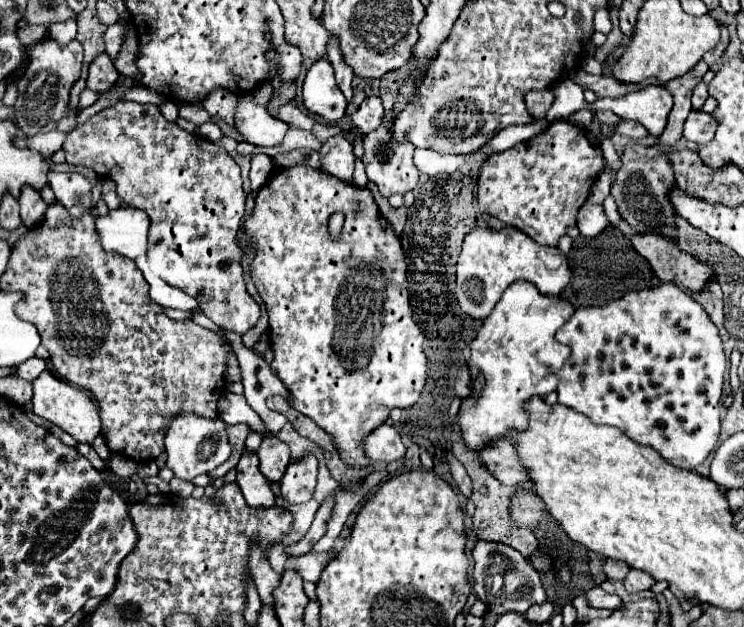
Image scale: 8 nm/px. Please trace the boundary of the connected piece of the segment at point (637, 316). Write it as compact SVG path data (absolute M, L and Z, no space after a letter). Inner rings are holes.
M663 283L655 289L645 289L645 291L631 291L631 293L623 295L621 299L615 299L615 301L603 305L603 307L577 309L569 317L569 321L557 331L555 339L563 345L569 345L569 349L571 349L571 355L565 361L565 365L555 371L555 375L559 377L559 385L557 385L559 399L557 401L561 405L571 407L571 409L587 415L597 425L619 427L629 439L633 439L639 445L647 445L647 447L655 449L663 459L667 459L671 465L681 467L681 469L695 469L713 451L717 437L719 437L719 409L721 409L721 395L723 395L727 361L725 361L725 353L723 353L723 347L721 347L721 337L717 333L717 327L711 323L705 309L691 295L681 291L675 283Z

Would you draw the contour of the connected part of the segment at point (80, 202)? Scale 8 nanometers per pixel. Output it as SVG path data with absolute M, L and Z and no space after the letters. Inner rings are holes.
M49 173L49 185L55 193L55 201L61 203L73 217L81 217L83 213L89 213L93 209L91 203L91 183L81 173ZM77 189L89 189L89 197L77 195Z

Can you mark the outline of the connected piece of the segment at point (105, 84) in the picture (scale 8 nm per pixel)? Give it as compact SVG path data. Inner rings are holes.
M101 53L101 57L95 57L95 61L89 67L89 77L87 77L87 87L95 93L103 93L107 89L111 89L117 81L119 73L113 67L109 55Z

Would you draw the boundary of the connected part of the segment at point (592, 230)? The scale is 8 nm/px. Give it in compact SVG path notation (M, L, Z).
M587 201L587 203L579 209L577 229L579 229L579 233L581 233L583 237L595 237L595 235L599 235L607 225L609 225L609 221L607 221L607 217L605 217L603 207L593 205L591 201Z

